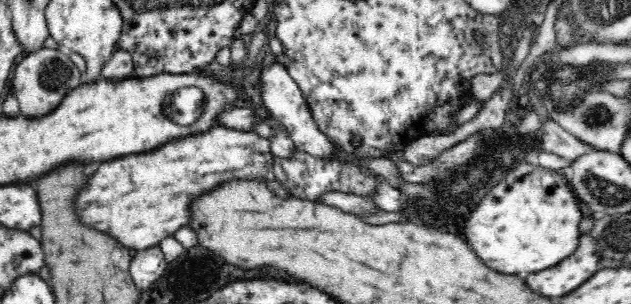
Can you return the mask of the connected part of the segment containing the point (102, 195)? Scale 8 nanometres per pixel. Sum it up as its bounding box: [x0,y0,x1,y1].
[76,125,274,251]

